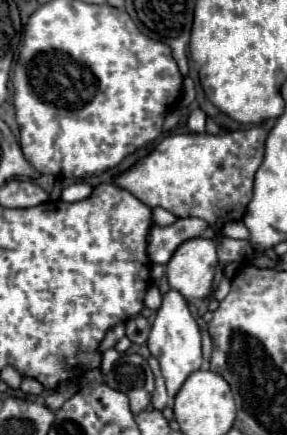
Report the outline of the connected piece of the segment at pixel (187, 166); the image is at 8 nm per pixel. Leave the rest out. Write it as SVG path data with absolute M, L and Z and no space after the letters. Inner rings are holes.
M262 126L222 132L218 136L170 134L162 138L150 154L138 158L128 170L114 176L114 186L128 190L150 208L166 208L178 218L196 216L212 228L222 228L226 222L242 220L252 200L254 176L264 156L264 140L266 134Z

